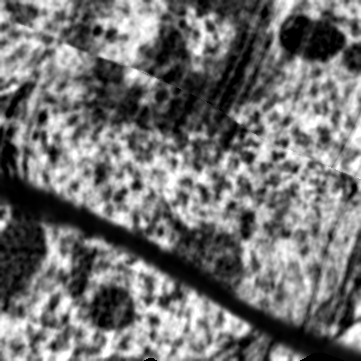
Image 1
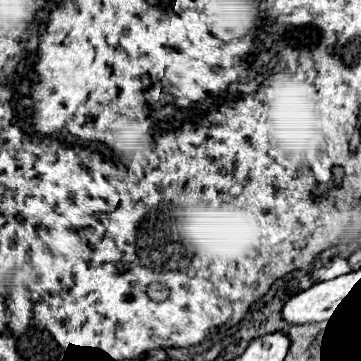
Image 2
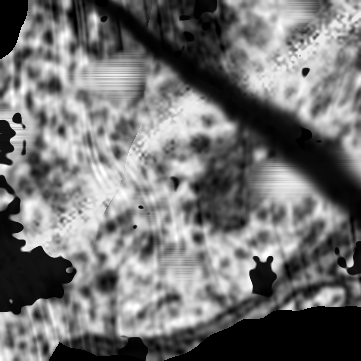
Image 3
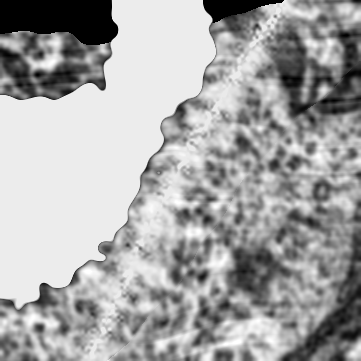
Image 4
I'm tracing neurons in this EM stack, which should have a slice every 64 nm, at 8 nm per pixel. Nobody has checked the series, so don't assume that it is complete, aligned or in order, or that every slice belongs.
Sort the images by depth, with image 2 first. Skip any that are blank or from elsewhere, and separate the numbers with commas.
2, 1, 3, 4

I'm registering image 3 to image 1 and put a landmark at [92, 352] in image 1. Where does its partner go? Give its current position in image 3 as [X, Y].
[82, 324]

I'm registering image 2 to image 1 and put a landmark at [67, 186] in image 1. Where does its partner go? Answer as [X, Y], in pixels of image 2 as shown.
[5, 176]

